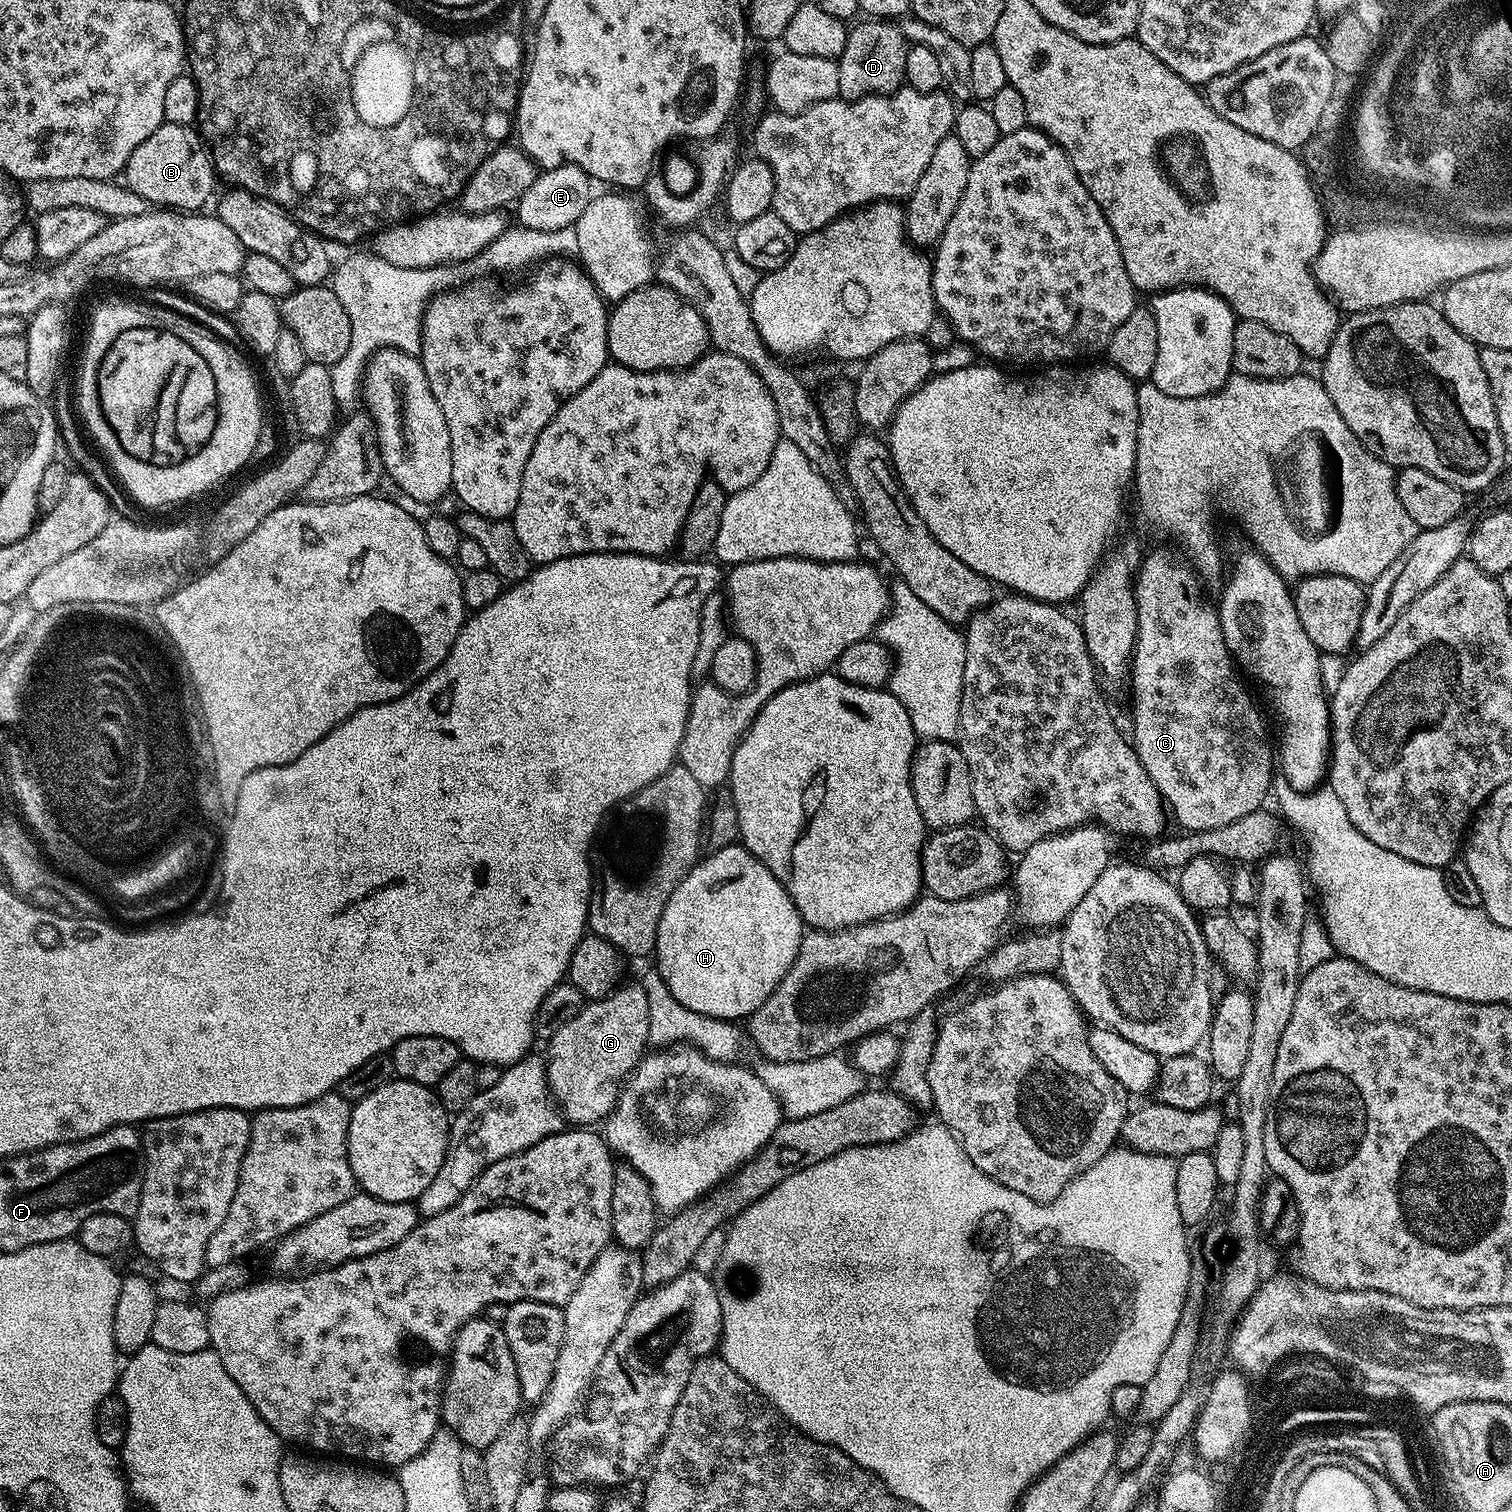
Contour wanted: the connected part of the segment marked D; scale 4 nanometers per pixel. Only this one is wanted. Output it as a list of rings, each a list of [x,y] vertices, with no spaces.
[[[864,18],[857,28],[853,27],[846,38],[846,50],[842,50],[839,58],[838,90],[841,100],[861,100],[864,96],[888,96],[897,92],[904,84],[904,71],[906,70],[906,54],[909,42],[901,32],[901,25],[889,22],[884,18]]]

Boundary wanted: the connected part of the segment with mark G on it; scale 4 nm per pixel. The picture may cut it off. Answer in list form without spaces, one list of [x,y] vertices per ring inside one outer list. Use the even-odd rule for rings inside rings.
[[[624,982],[610,995],[585,1003],[581,1012],[570,1018],[570,1022],[566,1022],[566,1026],[562,1026],[562,1030],[558,1030],[558,1034],[554,1034],[551,1040],[547,1041],[548,1089],[569,1125],[596,1126],[608,1119],[616,1105],[616,1099],[620,1096],[624,1081],[646,1055],[649,1047],[648,1029],[649,1003],[646,1002],[646,992],[642,984]]]

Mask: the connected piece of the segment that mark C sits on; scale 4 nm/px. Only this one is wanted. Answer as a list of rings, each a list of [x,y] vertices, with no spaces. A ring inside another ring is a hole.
[[[1156,548],[1152,553],[1145,555],[1140,562],[1140,570],[1136,573],[1136,609],[1138,610],[1138,626],[1136,627],[1136,646],[1132,649],[1132,658],[1130,661],[1130,681],[1132,680],[1132,736],[1130,732],[1130,743],[1133,748],[1136,749],[1138,758],[1142,762],[1142,766],[1146,770],[1146,774],[1150,774],[1150,782],[1154,782],[1154,786],[1158,790],[1158,794],[1164,799],[1167,811],[1170,813],[1171,819],[1172,816],[1181,824],[1181,829],[1184,832],[1209,832],[1215,828],[1221,828],[1222,826],[1230,826],[1230,822],[1238,822],[1238,818],[1246,818],[1246,814],[1251,812],[1261,811],[1264,799],[1268,796],[1268,787],[1272,784],[1272,768],[1274,772],[1274,744],[1268,741],[1268,728],[1264,725],[1264,716],[1260,713],[1260,708],[1258,705],[1252,701],[1252,696],[1248,693],[1248,688],[1244,685],[1245,677],[1241,675],[1238,671],[1238,665],[1235,660],[1232,659],[1230,650],[1226,646],[1226,638],[1222,634],[1222,626],[1220,625],[1220,613],[1218,611],[1217,605],[1212,604],[1210,601],[1204,597],[1204,588],[1205,585],[1202,583],[1201,577],[1198,575],[1195,567],[1187,559],[1184,560],[1176,552],[1171,552],[1168,548]]]

